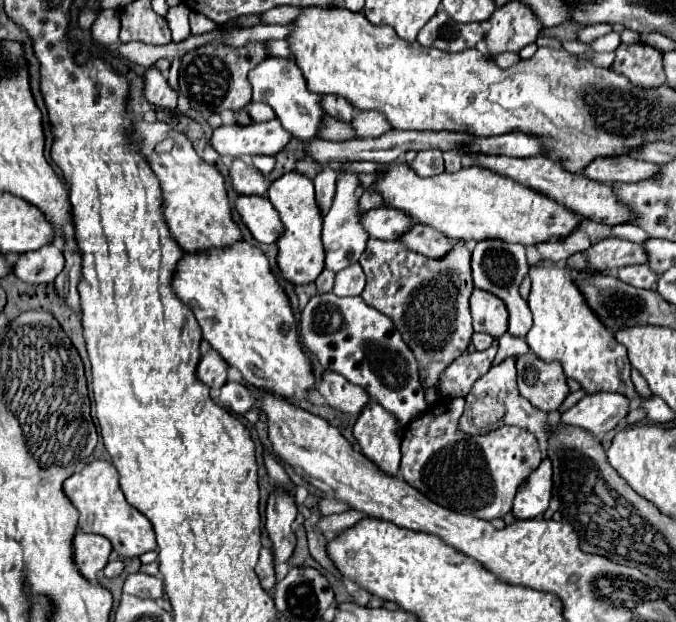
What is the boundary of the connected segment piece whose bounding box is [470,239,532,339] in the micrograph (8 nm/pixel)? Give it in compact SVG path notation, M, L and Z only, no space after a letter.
M486 239L484 243L476 243L474 251L472 251L472 281L474 287L484 289L494 293L496 297L500 297L510 313L510 323L508 323L508 333L512 337L526 337L526 333L532 327L532 313L530 307L526 305L526 301L520 297L518 293L518 285L522 283L524 275L528 273L528 261L526 261L526 253L524 247L520 245L512 245L512 243L504 243L500 239Z

